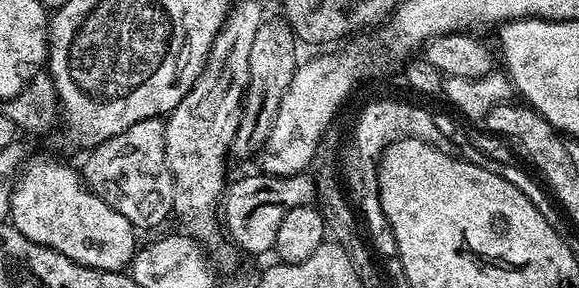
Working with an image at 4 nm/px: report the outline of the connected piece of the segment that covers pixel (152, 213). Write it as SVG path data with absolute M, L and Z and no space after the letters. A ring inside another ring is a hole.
M158 118L132 124L124 132L114 134L107 142L100 142L89 151L86 163L80 166L80 173L93 194L100 196L104 204L116 208L124 220L136 228L158 226L166 217L171 217L174 208L174 177L166 159L166 128Z

